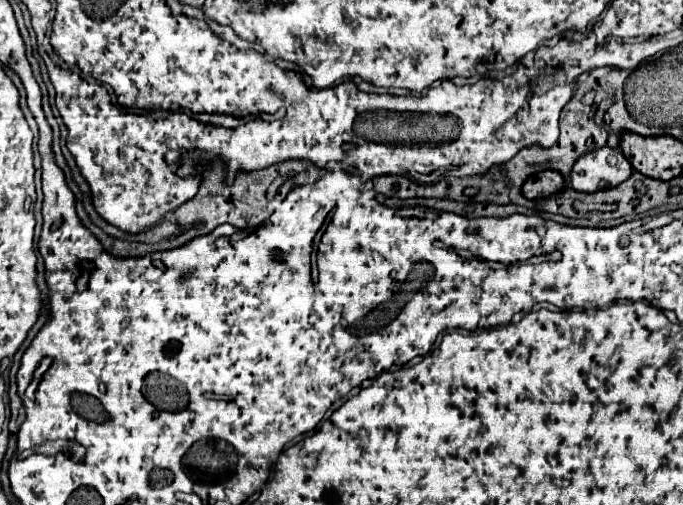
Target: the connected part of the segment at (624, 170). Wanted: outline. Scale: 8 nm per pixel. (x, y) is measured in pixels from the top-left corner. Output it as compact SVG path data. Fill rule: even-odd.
M601 148L593 150L571 170L569 186L577 192L599 192L603 188L615 188L633 174L633 166L621 150Z

